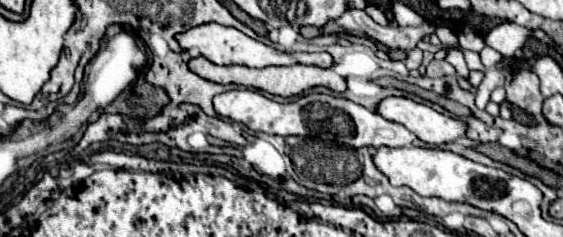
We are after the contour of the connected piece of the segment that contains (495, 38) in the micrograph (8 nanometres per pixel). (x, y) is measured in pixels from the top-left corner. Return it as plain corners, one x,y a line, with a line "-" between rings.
504,20
502,24
494,26
488,36
486,42
490,44
490,48
498,50
502,56
512,58
514,52
524,46
528,42
528,38
532,38
532,30
524,28
512,20

